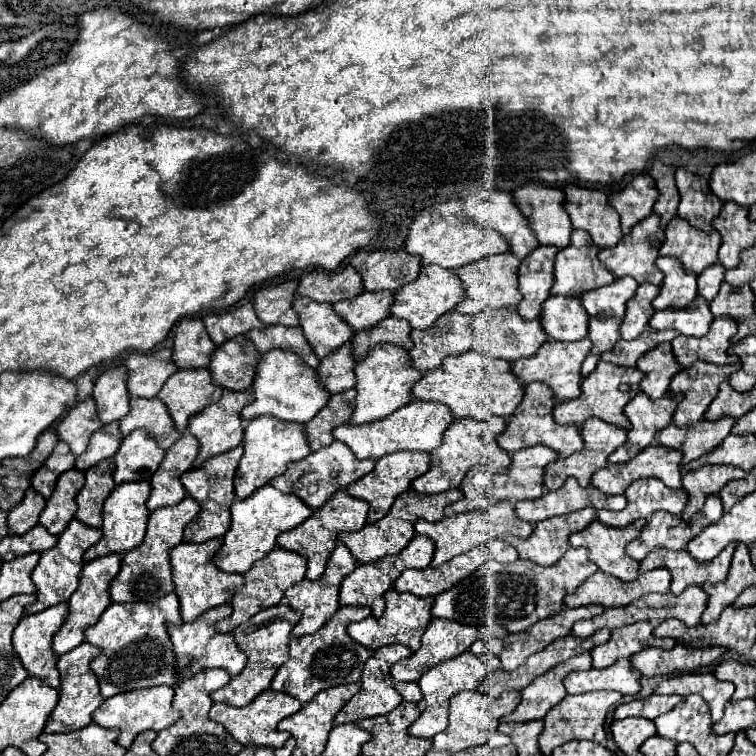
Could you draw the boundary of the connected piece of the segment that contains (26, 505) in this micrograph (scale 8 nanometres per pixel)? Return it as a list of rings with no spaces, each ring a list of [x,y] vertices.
[[[32,487],[26,489],[24,501],[20,501],[14,509],[10,509],[8,513],[8,527],[10,533],[14,535],[24,535],[26,531],[30,531],[36,523],[38,523],[38,515],[44,509],[46,499],[36,493]]]

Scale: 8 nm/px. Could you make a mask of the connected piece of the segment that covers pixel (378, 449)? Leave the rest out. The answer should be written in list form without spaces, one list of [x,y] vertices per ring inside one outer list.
[[[410,401],[402,409],[394,411],[392,415],[372,421],[366,425],[340,425],[334,429],[334,439],[342,441],[352,449],[352,453],[358,459],[380,459],[384,455],[396,453],[396,451],[432,451],[442,443],[442,433],[448,429],[448,425],[454,421],[450,409],[442,403],[424,403],[424,401]]]

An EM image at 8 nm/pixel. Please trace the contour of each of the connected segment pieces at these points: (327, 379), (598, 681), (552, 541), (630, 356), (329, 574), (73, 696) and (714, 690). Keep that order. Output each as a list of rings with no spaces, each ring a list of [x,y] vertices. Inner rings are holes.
[[[344,343],[342,347],[338,347],[334,353],[326,355],[320,361],[320,365],[316,369],[318,381],[330,393],[340,393],[340,391],[352,389],[356,385],[354,365],[356,365],[356,361],[350,355],[350,343]]]
[[[618,659],[614,665],[606,669],[588,669],[588,671],[574,671],[564,677],[566,693],[588,693],[596,689],[612,689],[622,695],[636,695],[640,691],[638,673],[630,669],[628,659]]]
[[[594,507],[570,513],[566,517],[548,517],[546,521],[536,523],[534,531],[526,539],[506,535],[504,541],[518,549],[520,559],[536,561],[538,565],[554,565],[570,547],[568,537],[586,529],[596,517]]]
[[[648,331],[632,341],[620,339],[612,351],[602,353],[602,361],[620,365],[620,367],[636,367],[638,357],[642,357],[646,351],[650,351],[652,347],[656,347],[664,341],[672,341],[676,335],[678,335],[678,331]]]
[[[338,545],[338,547],[332,551],[332,555],[330,555],[330,559],[328,559],[328,565],[326,565],[326,571],[324,571],[324,575],[322,575],[320,579],[316,579],[316,581],[304,579],[304,581],[292,585],[292,587],[284,593],[284,597],[288,599],[288,605],[290,605],[294,611],[300,613],[300,621],[298,621],[298,625],[296,625],[294,631],[292,631],[294,637],[302,637],[302,635],[306,635],[306,633],[318,631],[318,627],[322,627],[322,625],[336,613],[336,609],[338,609],[338,589],[340,589],[340,583],[342,583],[342,579],[344,579],[348,573],[352,573],[354,567],[356,567],[356,561],[354,561],[354,557],[350,555],[350,551],[348,551],[344,545]]]
[[[84,641],[76,649],[58,657],[56,667],[60,671],[60,687],[58,687],[60,699],[58,699],[58,705],[54,707],[54,711],[50,713],[48,721],[46,721],[44,733],[68,733],[68,731],[76,731],[76,729],[82,729],[84,725],[92,723],[92,713],[104,701],[100,695],[100,689],[98,689],[98,681],[96,681],[94,673],[90,671],[90,661],[98,653],[100,651],[94,645]]]
[[[692,673],[692,675],[678,675],[678,677],[662,679],[654,693],[656,695],[682,695],[682,697],[696,693],[708,703],[712,723],[718,723],[718,719],[722,719],[726,703],[732,699],[734,685],[726,681],[718,681],[712,673]]]

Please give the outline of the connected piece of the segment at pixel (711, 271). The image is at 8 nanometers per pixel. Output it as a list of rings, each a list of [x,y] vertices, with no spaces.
[[[720,263],[708,267],[702,275],[698,275],[698,295],[710,303],[716,297],[722,279],[724,279],[724,269]]]

